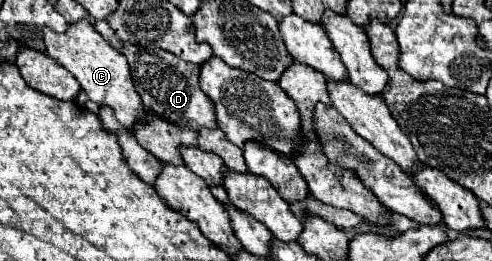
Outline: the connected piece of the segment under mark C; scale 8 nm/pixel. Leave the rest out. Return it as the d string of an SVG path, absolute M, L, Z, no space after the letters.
M77 20L77 22L69 24L67 32L53 32L51 28L45 26L43 42L45 42L47 54L79 80L81 88L87 92L87 96L93 102L97 102L99 106L113 108L117 120L123 126L127 126L131 130L131 124L135 124L135 120L143 118L145 110L143 110L139 94L133 88L127 58L103 40L103 36L93 28L93 24L89 20Z

